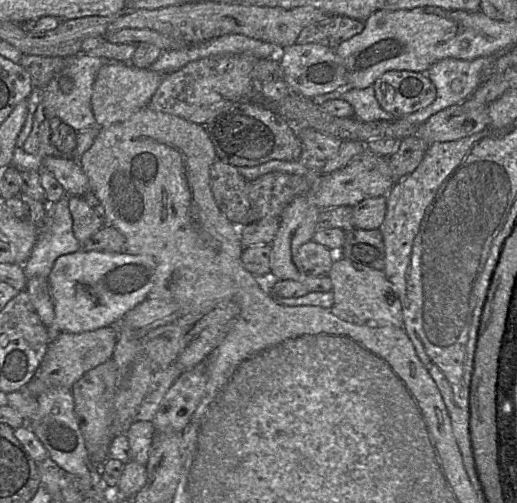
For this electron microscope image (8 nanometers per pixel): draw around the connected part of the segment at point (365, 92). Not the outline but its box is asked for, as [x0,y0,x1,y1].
[341,86,395,122]

